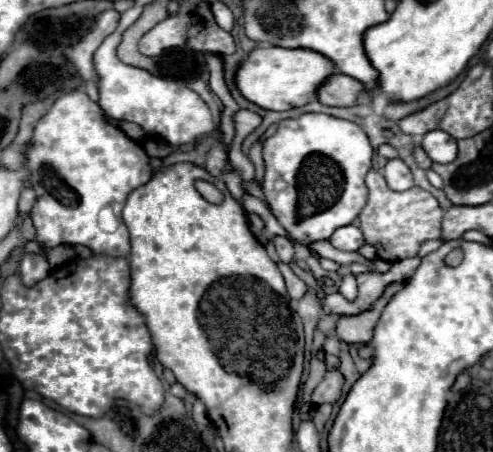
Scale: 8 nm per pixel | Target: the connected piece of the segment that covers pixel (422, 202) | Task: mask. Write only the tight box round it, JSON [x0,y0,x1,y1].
[359,170,443,262]

